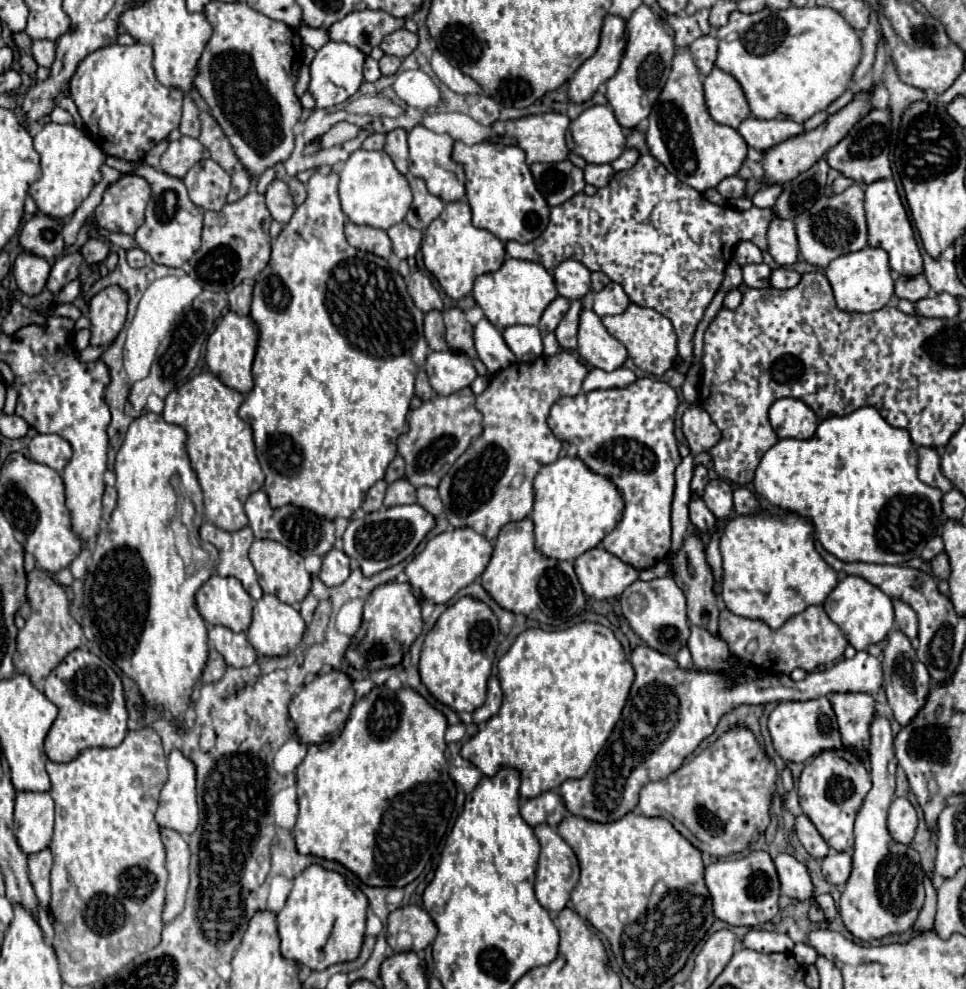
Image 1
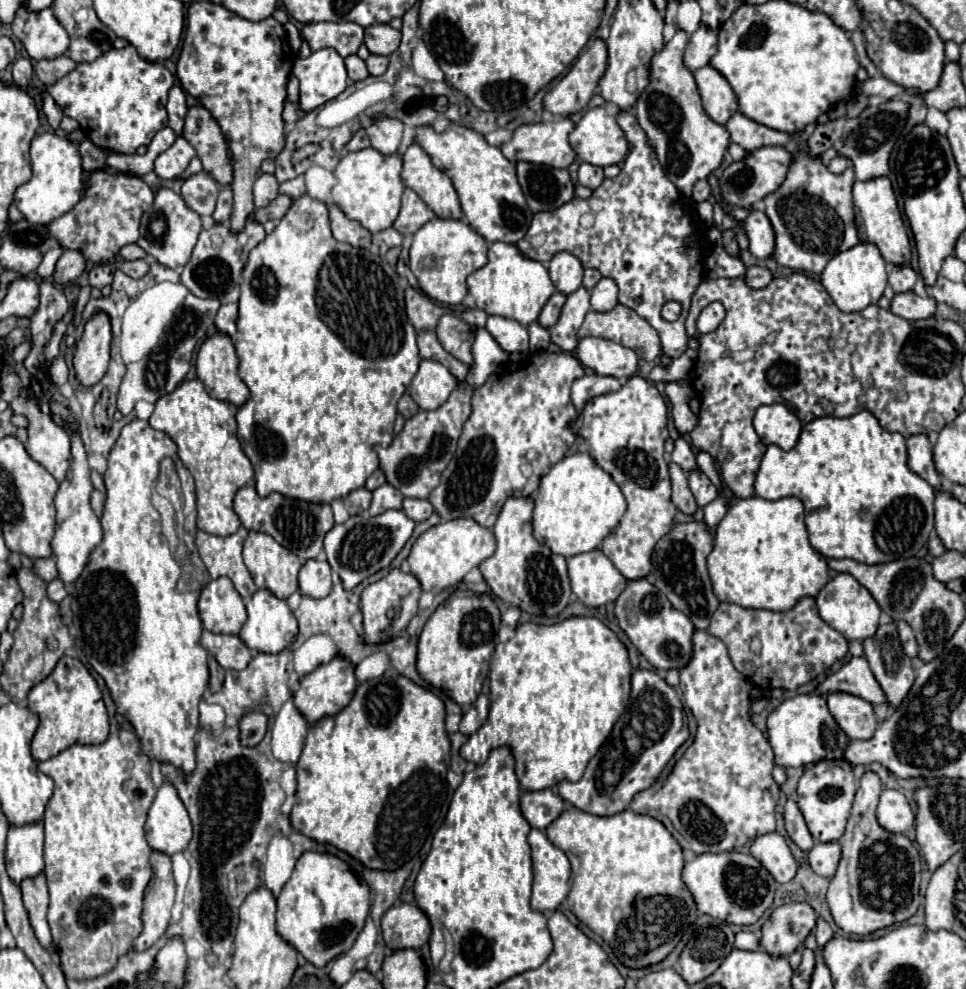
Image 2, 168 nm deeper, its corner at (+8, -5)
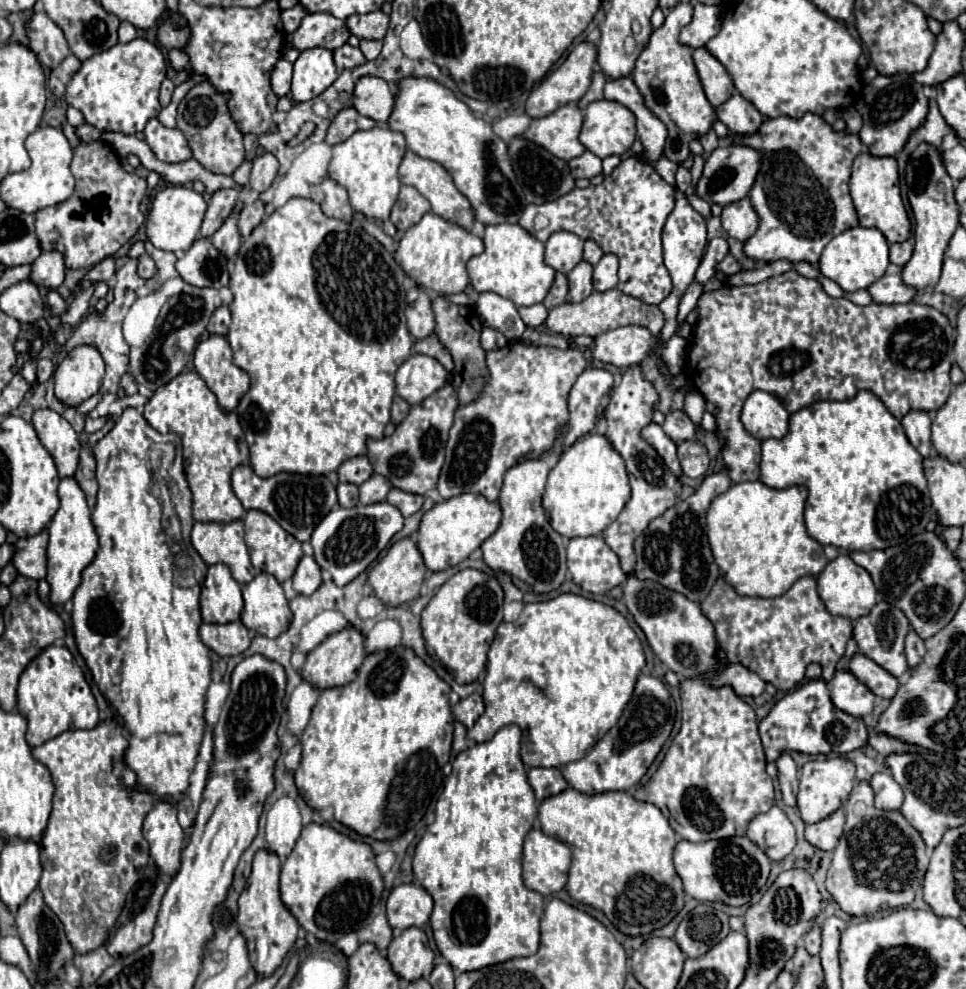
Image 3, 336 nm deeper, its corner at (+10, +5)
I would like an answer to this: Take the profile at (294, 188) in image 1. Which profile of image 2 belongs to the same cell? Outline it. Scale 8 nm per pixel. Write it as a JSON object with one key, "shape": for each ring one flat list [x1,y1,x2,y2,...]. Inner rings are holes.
{"shape":[[280,194,276,200,272,200,272,204,264,206,264,208,258,208,258,210,254,212,254,220,256,220,258,224,264,224,266,220,278,222,278,220,288,212,290,204,292,204,292,200,290,200,288,196,282,196,282,194]]}

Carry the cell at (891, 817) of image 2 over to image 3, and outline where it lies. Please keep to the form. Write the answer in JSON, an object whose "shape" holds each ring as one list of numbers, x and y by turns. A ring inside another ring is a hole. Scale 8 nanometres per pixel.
{"shape":[[888,770,874,774,870,778,870,786,876,794,876,806,880,810,900,810,904,802,904,794]]}

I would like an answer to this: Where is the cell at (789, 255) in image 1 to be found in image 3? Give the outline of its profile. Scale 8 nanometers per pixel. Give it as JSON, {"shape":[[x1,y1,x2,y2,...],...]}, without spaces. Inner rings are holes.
{"shape":[[742,198,734,204,724,206,722,226,730,236,738,238,740,242,746,242,748,238,752,238,758,230,758,224,760,224,760,218,754,206,750,204,750,198]]}

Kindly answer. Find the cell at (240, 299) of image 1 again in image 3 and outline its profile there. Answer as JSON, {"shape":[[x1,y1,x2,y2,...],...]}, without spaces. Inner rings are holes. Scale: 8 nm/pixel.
{"shape":[[222,304,222,306,216,308,216,312,212,314,210,324,208,324,208,332,210,332,210,334,226,336,228,328,230,328,230,322,232,322,232,318,230,318,230,308]]}

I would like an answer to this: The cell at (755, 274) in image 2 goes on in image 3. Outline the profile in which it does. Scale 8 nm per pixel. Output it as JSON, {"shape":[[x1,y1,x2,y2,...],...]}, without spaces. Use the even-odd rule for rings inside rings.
{"shape":[[728,254,728,256,718,264,718,270,720,270,720,272,724,272,726,276,732,276,732,274,740,272,740,270,742,270,742,266,740,266,740,262,738,262,732,254]]}

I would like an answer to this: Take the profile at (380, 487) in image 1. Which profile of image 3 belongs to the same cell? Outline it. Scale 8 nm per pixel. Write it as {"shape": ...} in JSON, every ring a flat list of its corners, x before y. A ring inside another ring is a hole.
{"shape":[[338,484,338,502,342,508,358,504,358,486,356,484]]}

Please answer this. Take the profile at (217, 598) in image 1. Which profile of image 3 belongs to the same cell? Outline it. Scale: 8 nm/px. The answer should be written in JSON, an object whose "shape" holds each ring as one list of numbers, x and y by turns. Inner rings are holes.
{"shape":[[214,564,208,568,206,580,202,582,200,610,204,622,236,622,244,608,242,592,238,582,232,578,228,566]]}

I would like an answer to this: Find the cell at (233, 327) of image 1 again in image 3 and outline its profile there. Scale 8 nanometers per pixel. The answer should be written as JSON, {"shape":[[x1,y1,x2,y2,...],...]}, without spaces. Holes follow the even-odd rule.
{"shape":[[218,334,204,338,194,352,194,366,216,394,218,404,226,412,234,410,250,386,250,376,234,364,228,340]]}

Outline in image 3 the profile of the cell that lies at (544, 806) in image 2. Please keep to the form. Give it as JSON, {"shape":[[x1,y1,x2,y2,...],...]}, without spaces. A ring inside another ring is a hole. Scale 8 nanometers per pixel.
{"shape":[[530,768,528,782,530,782,538,802,542,802,550,796,556,796,568,788,568,784,562,778,558,768]]}

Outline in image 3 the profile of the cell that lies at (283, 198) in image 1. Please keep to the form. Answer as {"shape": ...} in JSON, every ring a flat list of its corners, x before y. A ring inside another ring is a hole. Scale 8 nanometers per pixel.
{"shape":[[270,152,254,158,254,166,250,174,250,188,256,192,268,190,276,174,278,174,278,160]]}

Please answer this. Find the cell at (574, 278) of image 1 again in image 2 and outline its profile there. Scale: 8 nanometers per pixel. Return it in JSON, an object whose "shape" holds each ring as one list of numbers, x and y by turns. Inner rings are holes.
{"shape":[[558,252,548,264,548,272,556,290,566,296,582,286,582,264,570,252]]}

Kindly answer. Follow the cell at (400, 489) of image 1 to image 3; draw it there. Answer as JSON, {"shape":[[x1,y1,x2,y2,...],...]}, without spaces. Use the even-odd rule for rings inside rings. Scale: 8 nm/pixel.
{"shape":[[374,474,360,486,360,504,382,502,382,500,386,500,390,490,392,490,392,484,388,482,388,478]]}

